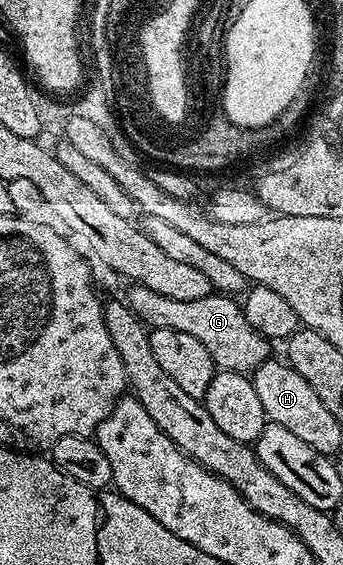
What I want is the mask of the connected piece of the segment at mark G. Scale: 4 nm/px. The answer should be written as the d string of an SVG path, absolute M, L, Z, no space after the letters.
M132 284L130 288L131 290L125 294L125 300L144 325L151 329L168 329L193 335L193 339L205 343L205 351L209 351L216 370L250 374L262 361L272 356L272 346L268 338L262 337L257 331L253 331L253 327L249 327L249 319L245 319L243 306L234 296L212 295L201 299L173 299L157 295L157 291L149 291L149 287L144 285Z

